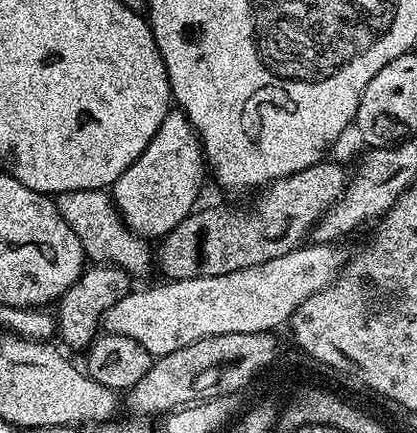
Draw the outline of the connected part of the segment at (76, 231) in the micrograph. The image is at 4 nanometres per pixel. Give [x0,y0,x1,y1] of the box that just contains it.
[54,189,153,279]

